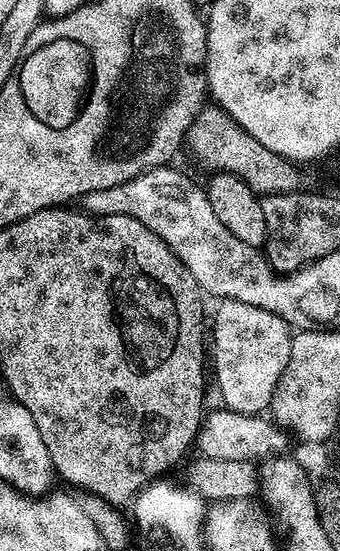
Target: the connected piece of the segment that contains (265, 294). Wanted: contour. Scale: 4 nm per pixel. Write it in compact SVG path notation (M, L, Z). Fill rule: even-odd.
M156 166L140 176L111 188L95 189L82 196L82 208L96 216L103 214L131 215L148 230L167 242L173 253L191 271L196 283L214 299L235 298L276 315L283 323L297 331L320 328L313 321L313 289L309 297L297 305L293 297L281 301L277 297L277 280L281 277L271 266L260 246L245 244L227 230L211 205L208 192L193 183L172 166Z

